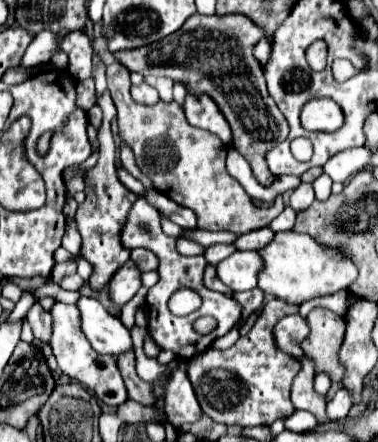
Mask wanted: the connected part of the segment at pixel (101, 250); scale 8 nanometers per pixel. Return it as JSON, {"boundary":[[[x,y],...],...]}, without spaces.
{"boundary":[[[108,91],[102,93],[102,97],[98,99],[98,105],[104,111],[104,121],[102,121],[102,127],[98,131],[100,159],[92,169],[88,169],[88,173],[84,177],[86,199],[78,207],[76,217],[74,217],[78,231],[82,235],[82,255],[86,261],[90,261],[94,265],[94,273],[90,277],[90,285],[94,285],[94,287],[106,285],[110,281],[110,275],[114,275],[114,271],[124,261],[130,259],[130,251],[126,251],[120,243],[120,229],[122,229],[122,223],[126,221],[126,215],[128,215],[132,203],[138,199],[116,177],[116,143],[114,143],[114,137],[110,131],[110,119],[116,117],[116,107],[114,107]]]}

